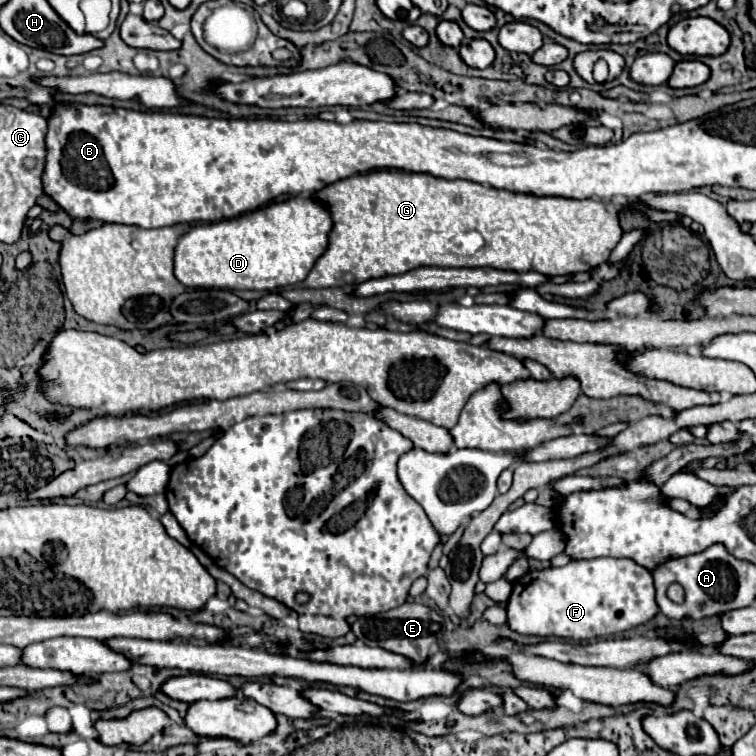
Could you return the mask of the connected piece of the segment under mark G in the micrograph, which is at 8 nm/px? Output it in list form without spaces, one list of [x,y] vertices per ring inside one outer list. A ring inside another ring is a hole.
[[[374,170],[338,180],[316,196],[330,206],[334,230],[328,250],[302,282],[308,288],[354,286],[420,266],[488,266],[564,276],[602,264],[622,238],[618,214],[600,200],[520,194],[468,180],[444,180],[432,174]],[[470,230],[484,234],[484,246],[466,256],[458,250],[458,236]]]

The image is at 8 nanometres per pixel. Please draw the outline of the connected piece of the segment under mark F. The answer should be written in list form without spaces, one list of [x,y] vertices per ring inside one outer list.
[[[594,558],[586,562],[568,562],[562,568],[548,568],[524,574],[520,580],[512,582],[512,594],[508,598],[506,612],[510,628],[520,634],[590,640],[622,632],[628,628],[636,628],[648,622],[658,612],[658,606],[654,600],[652,574],[648,574],[646,568],[638,566],[628,558]]]

